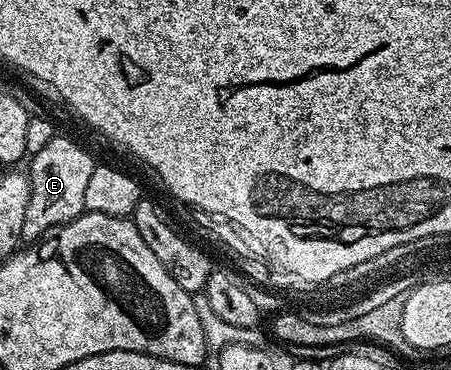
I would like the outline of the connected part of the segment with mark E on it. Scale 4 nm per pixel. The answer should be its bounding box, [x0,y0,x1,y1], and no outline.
[23,135,96,243]

